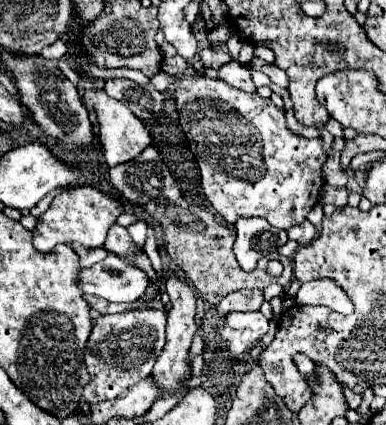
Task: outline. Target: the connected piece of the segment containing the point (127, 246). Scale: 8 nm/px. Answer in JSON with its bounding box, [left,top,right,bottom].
[104,225,158,280]

